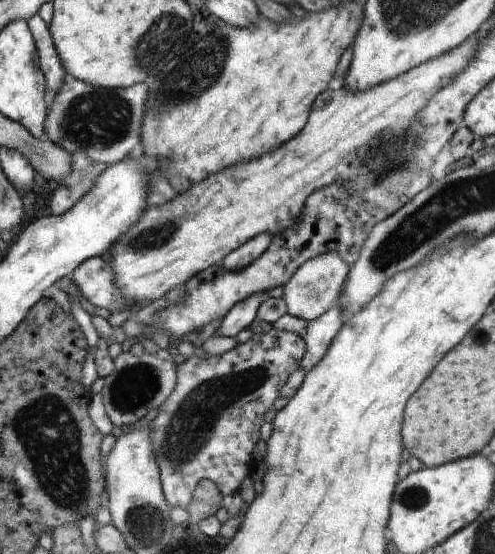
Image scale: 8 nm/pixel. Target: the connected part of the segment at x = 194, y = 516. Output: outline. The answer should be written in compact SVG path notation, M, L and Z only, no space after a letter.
M202 480L196 484L192 501L187 507L189 523L197 524L206 517L214 516L221 507L223 495L218 486L210 480Z

